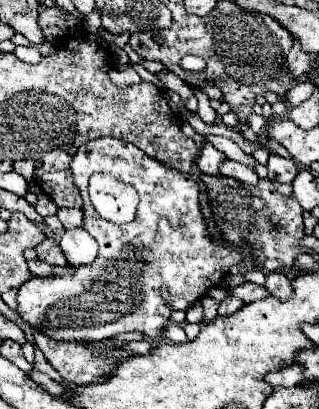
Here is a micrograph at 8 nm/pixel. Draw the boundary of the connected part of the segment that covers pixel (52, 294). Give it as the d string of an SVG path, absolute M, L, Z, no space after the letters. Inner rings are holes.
M97 138L97 140L89 140L89 142L81 144L81 146L77 148L77 154L75 154L73 162L71 162L71 170L73 170L73 180L75 180L75 184L77 184L77 188L81 190L81 196L83 196L83 228L99 242L99 254L97 254L97 258L95 258L93 264L89 264L89 266L77 266L77 270L73 270L71 276L31 278L31 280L27 280L27 282L19 288L19 294L17 294L19 308L17 308L17 312L23 316L23 320L25 320L29 326L41 330L41 332L47 334L49 338L53 338L53 340L99 342L99 340L107 340L107 338L113 338L113 336L123 334L123 332L143 332L145 336L149 336L149 338L155 340L155 338L159 338L159 336L163 334L165 326L169 324L169 314L171 314L171 310L187 310L193 302L201 300L209 290L217 288L217 286L223 282L223 276L229 272L229 268L235 266L235 264L239 264L239 262L245 258L245 254L243 254L237 246L233 246L233 244L217 244L217 242L211 238L211 232L207 230L207 224L205 224L205 218L203 218L203 212L201 212L201 206L199 206L199 182L197 182L189 172L181 172L181 170L177 170L177 168L171 168L171 166L167 166L167 164L163 164L163 162L159 162L159 160L147 156L147 154L145 154L143 150L139 150L137 146L133 146L133 144L129 144L129 142L123 142L123 140L117 140L117 138ZM95 172L113 174L117 180L121 180L121 182L131 182L131 184L135 186L135 190L139 192L141 202L139 202L139 206L137 206L137 216L135 216L133 222L117 226L117 224L111 224L111 222L103 220L103 218L95 212L95 208L93 208L91 202L89 202L89 192L87 192L87 180L89 180L91 174L95 174ZM161 288L167 288L167 290L171 292L171 304L165 304L165 302L163 302L163 298L161 298L161 294L159 294Z

